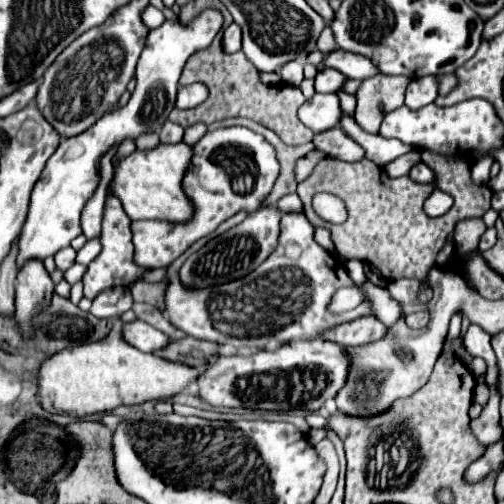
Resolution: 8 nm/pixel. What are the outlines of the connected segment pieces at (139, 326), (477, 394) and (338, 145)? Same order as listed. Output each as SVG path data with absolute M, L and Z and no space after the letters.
M133 320L125 324L121 336L127 344L131 344L141 352L155 352L157 348L165 348L165 344L169 344L169 338L163 332L157 332L157 328L141 320Z
M477 384L474 388L473 401L485 407L490 397L489 387L485 384Z
M331 128L329 132L319 132L313 136L313 144L317 150L327 152L327 156L337 156L345 162L355 162L361 160L365 154L361 152L361 146L349 136L341 132L341 128Z

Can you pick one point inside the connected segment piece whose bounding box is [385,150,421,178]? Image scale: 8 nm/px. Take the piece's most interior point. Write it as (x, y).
(401, 166)

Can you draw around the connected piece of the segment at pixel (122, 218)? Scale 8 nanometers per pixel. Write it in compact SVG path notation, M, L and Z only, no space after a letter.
M107 198L105 202L105 214L103 214L103 232L101 232L101 244L103 250L101 254L87 266L87 272L83 276L85 284L85 296L93 300L99 292L105 288L113 286L131 286L141 280L141 274L145 272L133 262L133 242L131 242L131 228L129 228L129 218L125 216L121 202L117 198Z

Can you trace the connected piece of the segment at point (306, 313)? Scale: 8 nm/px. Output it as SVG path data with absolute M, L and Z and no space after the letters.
M287 212L283 214L283 220L281 220L281 236L279 236L277 250L249 276L227 282L227 284L219 284L213 288L187 288L181 284L179 276L175 276L175 280L171 280L165 290L165 312L167 312L169 322L177 330L183 330L185 334L199 338L199 340L231 344L235 348L249 346L249 344L261 348L267 340L273 340L273 338L279 342L291 342L299 338L317 338L327 328L371 314L369 304L361 304L355 310L343 312L343 314L331 314L327 310L333 294L341 286L351 286L353 282L347 270L343 268L343 264L331 252L321 248L315 242L313 234L315 234L315 226L305 218L305 214Z

